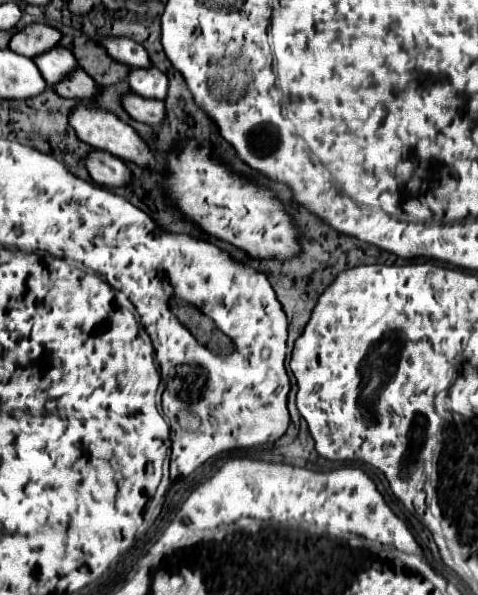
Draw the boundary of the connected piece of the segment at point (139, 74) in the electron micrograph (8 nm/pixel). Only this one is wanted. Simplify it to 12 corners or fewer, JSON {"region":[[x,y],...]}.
{"region":[[157,67],[131,69],[131,91],[163,101],[167,75]]}

